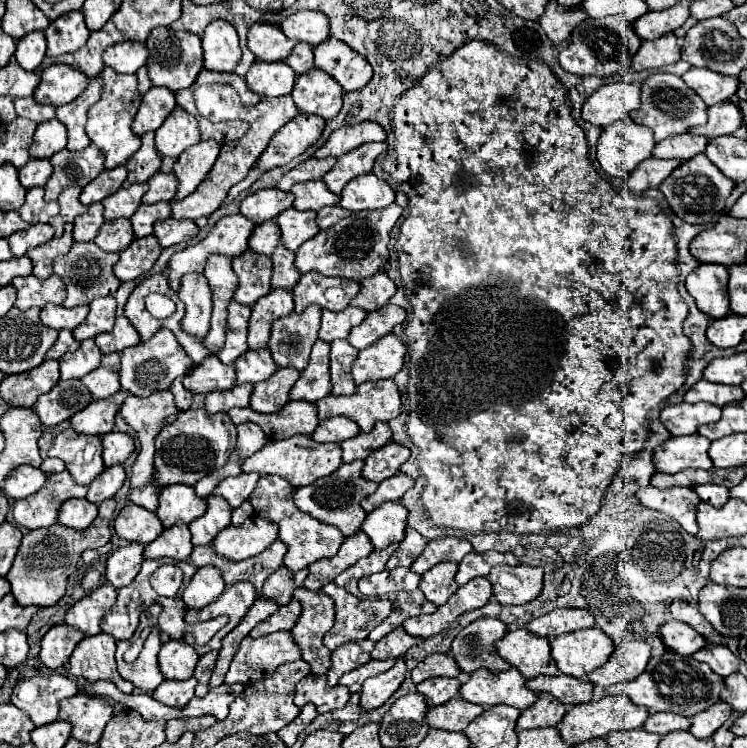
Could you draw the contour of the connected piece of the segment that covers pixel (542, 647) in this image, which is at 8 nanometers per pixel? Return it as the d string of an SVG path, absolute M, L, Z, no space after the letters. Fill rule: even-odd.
M515 629L497 641L497 651L507 659L525 679L537 675L555 675L557 665L553 665L549 639L529 633L527 629Z

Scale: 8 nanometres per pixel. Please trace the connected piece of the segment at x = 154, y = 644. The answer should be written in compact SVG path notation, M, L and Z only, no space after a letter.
M157 623L151 625L151 629L153 631L149 633L149 637L145 641L143 651L139 653L139 657L133 663L123 661L123 651L127 651L131 641L117 641L117 669L119 669L121 677L131 681L135 687L139 687L143 691L153 691L163 681L163 675L161 675L159 663L157 663L157 653L161 649Z

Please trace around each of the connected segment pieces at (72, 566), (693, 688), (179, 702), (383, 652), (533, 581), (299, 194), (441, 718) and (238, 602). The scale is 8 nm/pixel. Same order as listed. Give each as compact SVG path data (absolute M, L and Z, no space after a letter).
M107 499L99 505L99 515L91 523L91 527L83 531L75 531L71 527L65 527L61 523L53 523L45 529L33 529L27 535L23 535L21 549L13 561L11 571L7 573L7 579L11 583L11 593L15 595L19 605L55 605L67 591L67 579L77 569L77 561L81 559L81 553L85 549L99 549L103 547L111 537L111 517L115 511L115 499Z
M665 651L663 657L651 657L649 667L633 679L627 687L627 695L633 703L643 705L649 713L671 711L683 717L693 717L699 711L705 711L713 703L719 701L719 691L723 687L723 677L709 669L705 663L695 661L693 657L683 657L673 651Z
M195 677L185 679L185 681L165 679L165 681L153 691L153 697L155 697L157 701L161 701L163 705L169 705L169 707L175 707L175 709L183 709L183 707L193 699L195 683L197 683Z
M397 627L387 637L383 637L379 643L375 643L371 657L373 659L389 659L389 657L397 659L399 655L403 655L415 643L419 643L417 637L411 637L409 633L405 633L403 627Z
M497 565L491 569L489 581L493 595L503 605L523 605L533 601L543 589L543 569L529 565Z
M321 179L295 183L291 193L295 195L293 207L299 209L299 211L319 211L327 205L337 205L339 203L339 195L331 193Z
M453 697L449 703L431 707L425 715L425 721L433 729L443 731L463 731L477 715L481 715L483 707L469 703L461 697Z
M235 583L231 587L227 587L219 597L217 601L209 603L209 607L203 607L203 609L189 609L187 615L185 615L185 621L187 623L197 623L197 621L207 621L207 619L213 619L217 615L227 615L229 617L229 623L207 643L207 645L197 645L195 643L195 637L191 633L187 633L183 639L195 647L195 651L199 655L205 655L207 651L211 649L221 649L221 641L223 637L239 625L239 621L243 619L243 615L249 611L249 607L253 605L257 597L257 591L253 587L253 583Z

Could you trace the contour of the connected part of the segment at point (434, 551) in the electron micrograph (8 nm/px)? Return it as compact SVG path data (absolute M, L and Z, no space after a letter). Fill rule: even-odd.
M441 537L441 539L429 541L425 551L411 565L411 571L423 575L435 563L441 563L441 561L457 561L459 563L469 551L473 551L473 547L465 539L457 539L457 537Z

